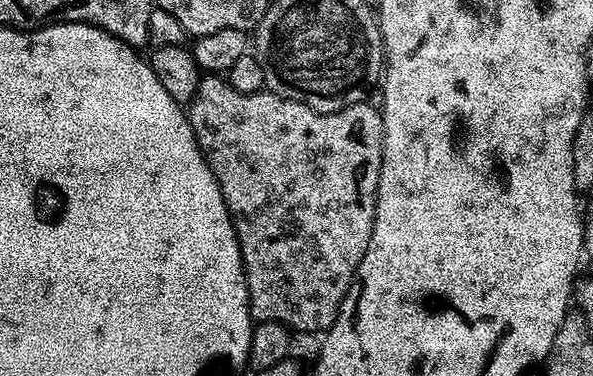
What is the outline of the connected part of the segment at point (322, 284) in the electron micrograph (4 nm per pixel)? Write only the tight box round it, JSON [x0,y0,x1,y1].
[188,74,382,332]

